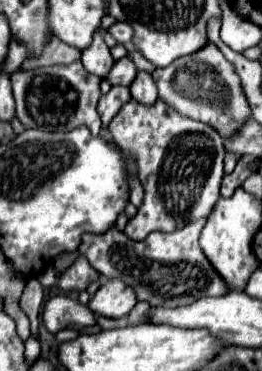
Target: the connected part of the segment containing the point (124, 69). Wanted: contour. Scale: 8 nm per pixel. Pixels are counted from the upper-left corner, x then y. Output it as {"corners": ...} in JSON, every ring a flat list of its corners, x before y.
{"corners":[[125,57,125,59,119,59,113,65,113,69,111,69,107,79,111,81,111,85,125,85,125,87,129,87,131,81,135,79,135,73,137,73,137,67,135,67,133,59]]}

